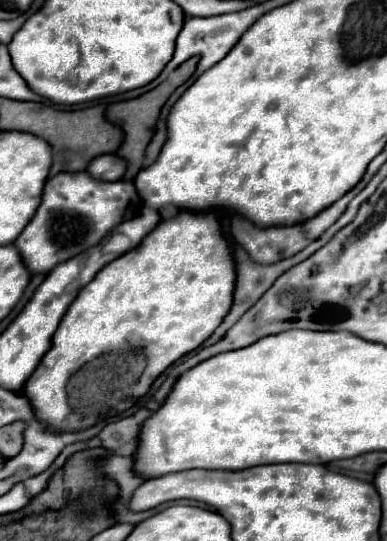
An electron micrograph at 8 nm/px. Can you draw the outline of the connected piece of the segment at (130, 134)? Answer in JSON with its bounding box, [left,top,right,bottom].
[106,57,198,181]

